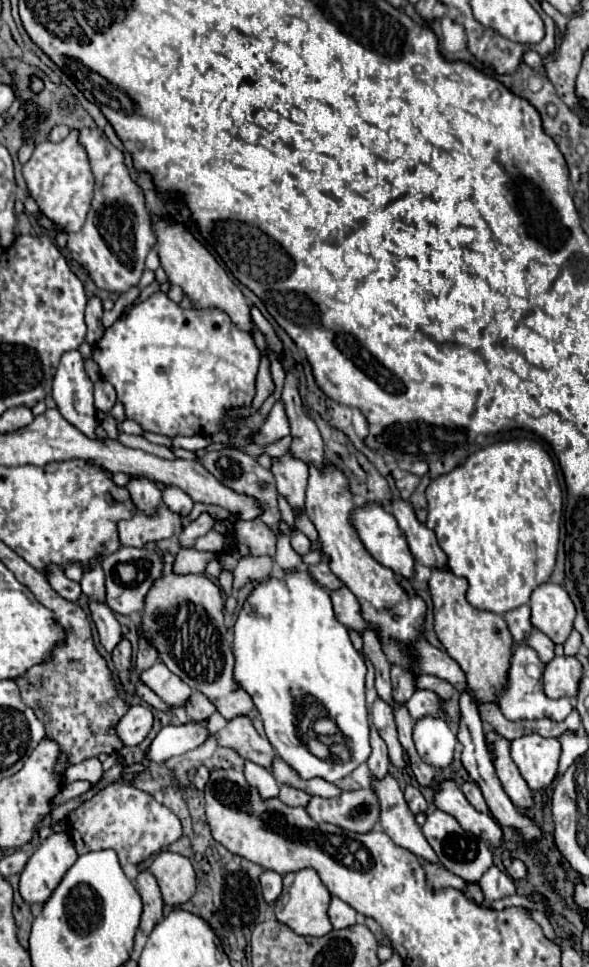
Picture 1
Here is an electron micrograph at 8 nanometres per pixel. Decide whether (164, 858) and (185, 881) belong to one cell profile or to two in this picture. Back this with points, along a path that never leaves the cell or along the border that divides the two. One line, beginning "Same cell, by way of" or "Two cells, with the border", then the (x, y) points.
Same cell, by way of (185, 868)

